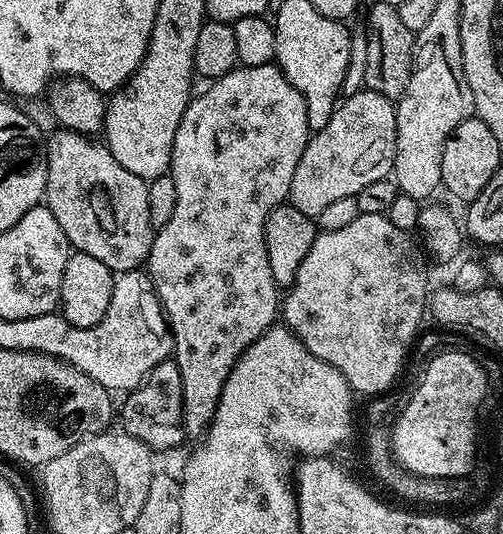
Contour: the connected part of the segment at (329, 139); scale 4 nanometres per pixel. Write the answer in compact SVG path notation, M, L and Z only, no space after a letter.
M362 90L344 97L331 114L331 122L323 126L323 130L310 135L307 146L303 150L303 158L299 158L299 166L295 166L295 178L291 178L291 190L288 203L295 210L311 217L323 214L328 205L338 198L357 197L359 190L370 182L379 182L379 178L389 176L393 170L395 146L397 145L397 106L383 94Z

